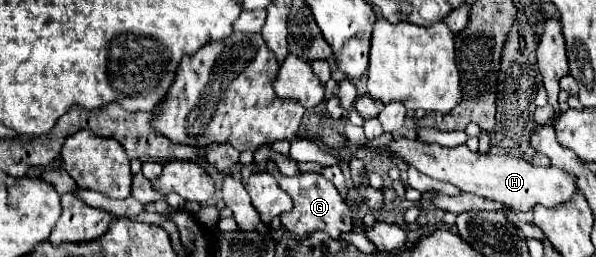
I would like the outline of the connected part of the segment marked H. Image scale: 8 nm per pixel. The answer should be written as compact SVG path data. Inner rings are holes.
M392 140L386 148L380 148L384 152L390 152L394 156L400 156L406 164L414 166L422 174L450 182L458 186L462 192L470 192L494 202L502 202L510 206L512 210L520 212L530 212L534 206L542 204L546 208L556 208L568 200L572 200L578 192L576 178L568 174L566 170L548 166L534 166L532 162L526 162L516 156L496 156L492 152L470 152L468 146L454 146L454 148L444 148L440 144L426 144L420 140Z

